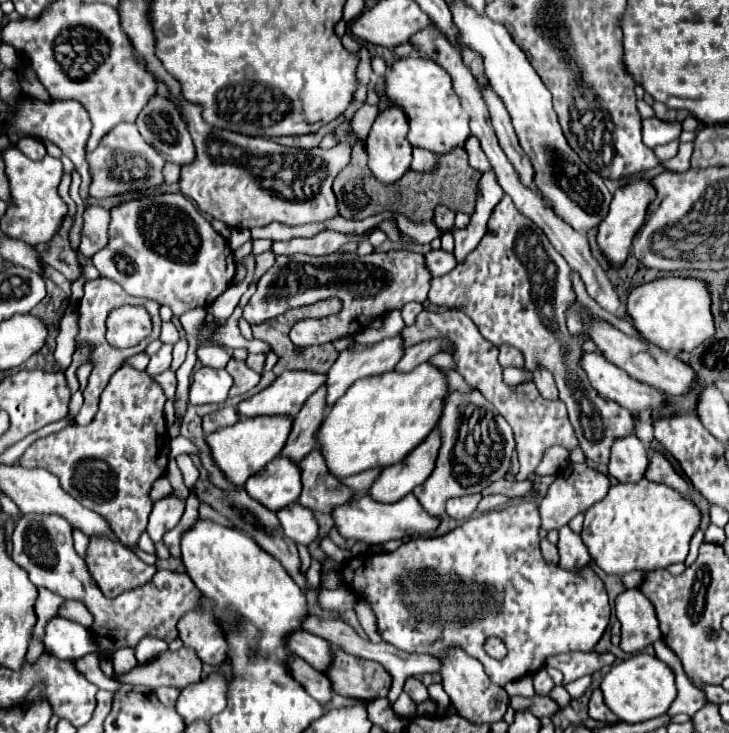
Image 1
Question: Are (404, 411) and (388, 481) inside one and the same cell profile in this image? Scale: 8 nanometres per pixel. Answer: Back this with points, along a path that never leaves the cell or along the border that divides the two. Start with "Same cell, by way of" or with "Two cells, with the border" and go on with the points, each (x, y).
Two cells, with the border (383, 468), (405, 460), (409, 456), (410, 451), (421, 445), (422, 441), (425, 441), (426, 437), (437, 426)

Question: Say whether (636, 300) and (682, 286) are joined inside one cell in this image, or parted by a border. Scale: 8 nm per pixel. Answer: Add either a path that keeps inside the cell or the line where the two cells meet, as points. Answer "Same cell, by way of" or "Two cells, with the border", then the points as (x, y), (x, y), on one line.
Same cell, by way of (635, 296)

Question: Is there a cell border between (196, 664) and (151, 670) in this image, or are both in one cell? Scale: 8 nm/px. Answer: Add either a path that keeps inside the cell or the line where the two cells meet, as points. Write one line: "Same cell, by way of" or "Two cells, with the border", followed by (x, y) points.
Same cell, by way of (154, 668)

